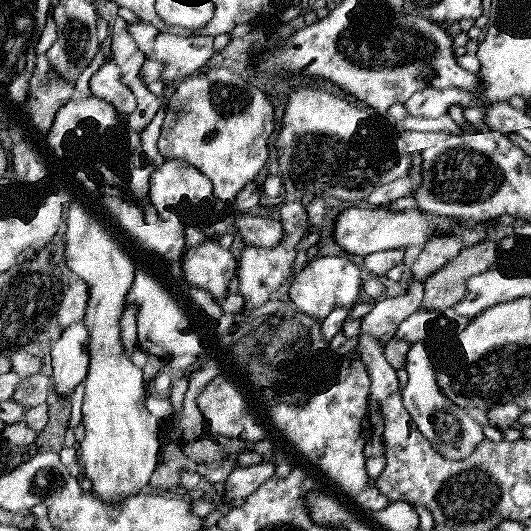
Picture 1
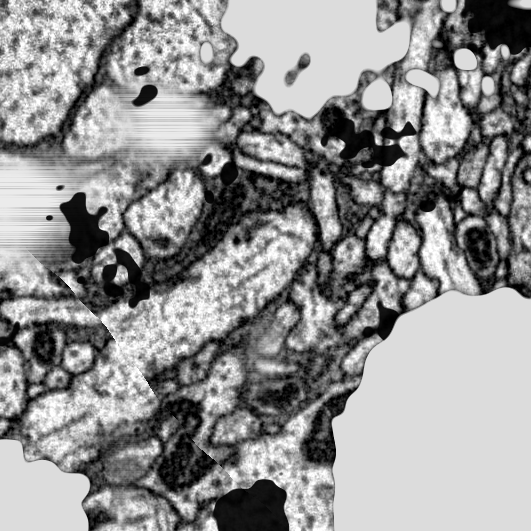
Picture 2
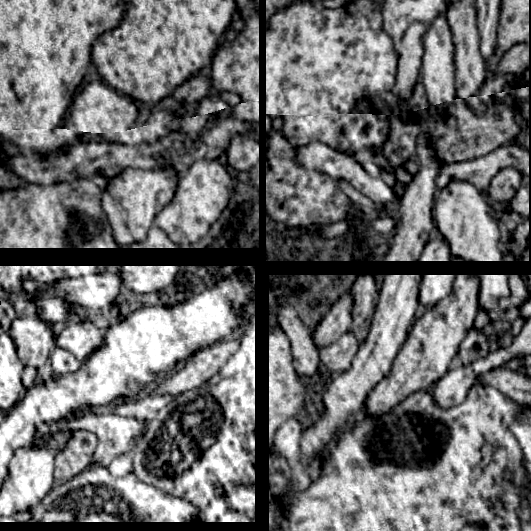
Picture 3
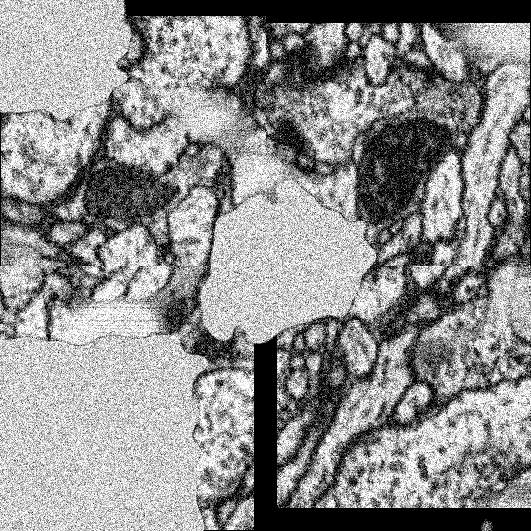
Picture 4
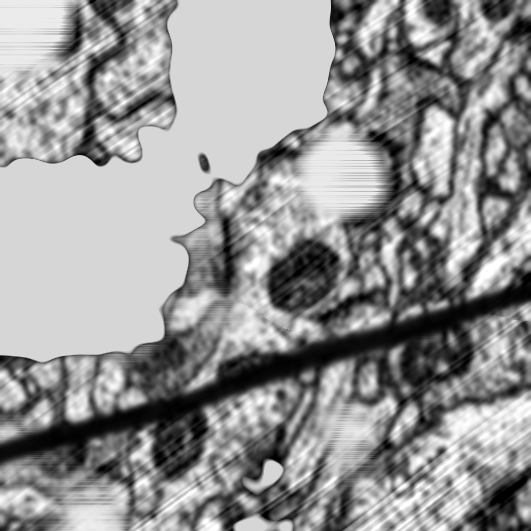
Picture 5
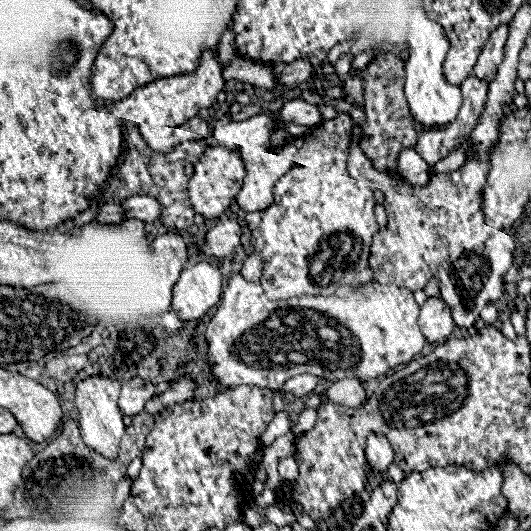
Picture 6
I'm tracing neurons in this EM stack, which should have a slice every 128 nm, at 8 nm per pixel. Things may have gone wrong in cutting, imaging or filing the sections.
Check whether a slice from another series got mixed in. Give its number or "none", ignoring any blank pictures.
1

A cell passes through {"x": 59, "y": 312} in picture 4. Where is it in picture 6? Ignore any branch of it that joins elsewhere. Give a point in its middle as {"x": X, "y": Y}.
{"x": 102, "y": 424}

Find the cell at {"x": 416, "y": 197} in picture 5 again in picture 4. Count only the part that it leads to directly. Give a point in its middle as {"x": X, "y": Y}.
{"x": 410, "y": 237}

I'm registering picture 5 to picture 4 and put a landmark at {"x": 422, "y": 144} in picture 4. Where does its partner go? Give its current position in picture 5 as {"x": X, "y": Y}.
{"x": 407, "y": 137}

